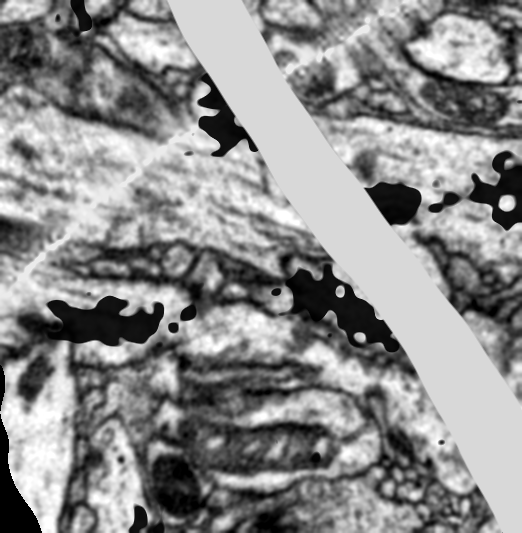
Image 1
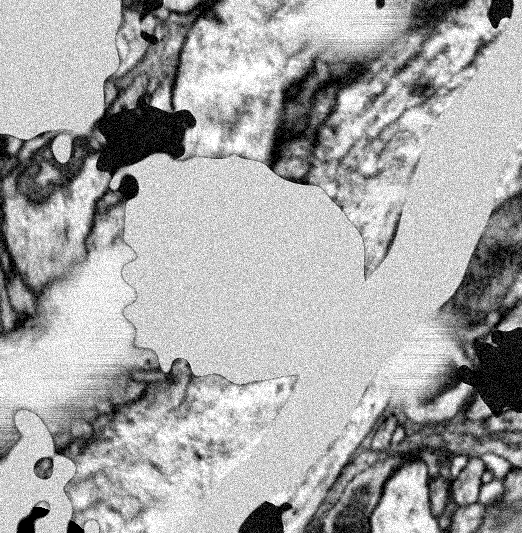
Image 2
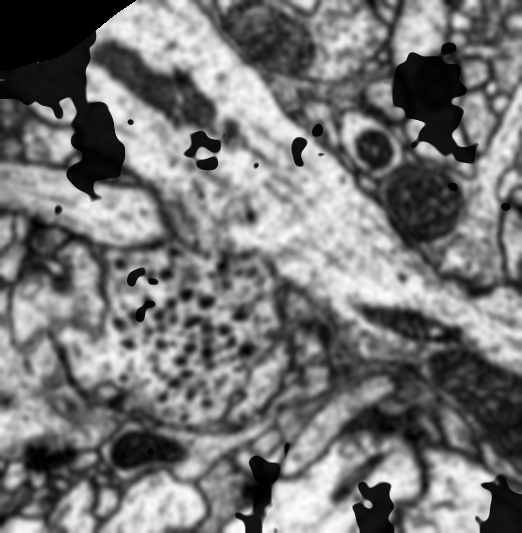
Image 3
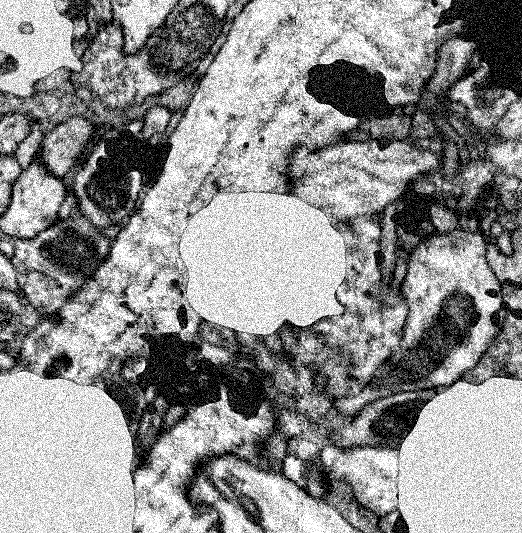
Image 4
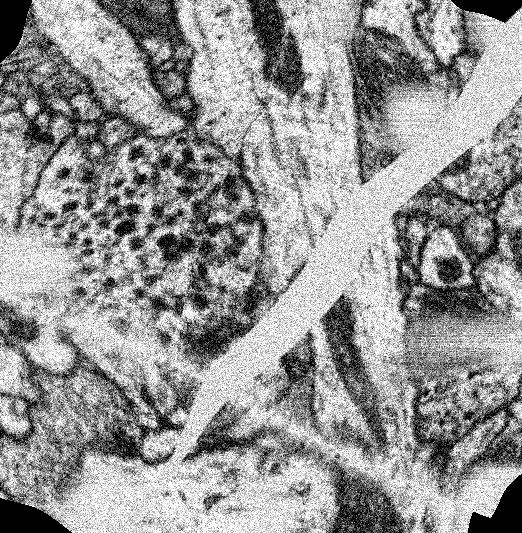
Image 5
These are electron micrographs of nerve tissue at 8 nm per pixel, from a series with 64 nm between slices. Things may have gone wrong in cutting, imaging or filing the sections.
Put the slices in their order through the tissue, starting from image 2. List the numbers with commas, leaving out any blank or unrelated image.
2, 1, 4, 3, 5

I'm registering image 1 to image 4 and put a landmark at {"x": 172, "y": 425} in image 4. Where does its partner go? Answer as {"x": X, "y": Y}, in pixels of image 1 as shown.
{"x": 64, "y": 272}

